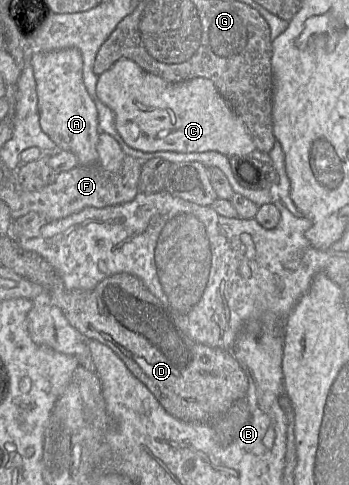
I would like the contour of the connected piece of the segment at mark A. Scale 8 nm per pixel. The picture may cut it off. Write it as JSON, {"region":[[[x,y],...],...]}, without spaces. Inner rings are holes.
{"region":[[[76,48],[50,52],[34,51],[31,63],[36,82],[41,129],[59,150],[73,153],[78,165],[97,165],[97,143],[100,133],[98,113],[83,82],[83,61],[80,51]]]}

